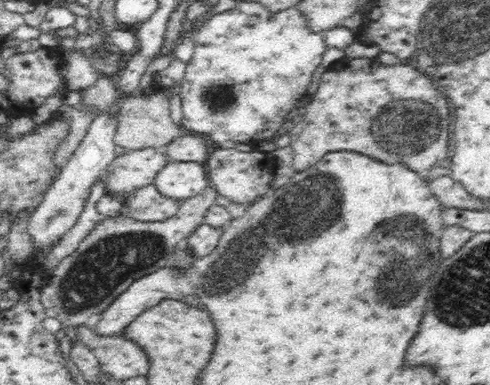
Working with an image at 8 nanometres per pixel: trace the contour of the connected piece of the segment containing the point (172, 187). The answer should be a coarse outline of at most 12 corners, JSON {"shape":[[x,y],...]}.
{"shape":[[169,162],[154,178],[167,198],[185,201],[209,187],[205,165]]}

